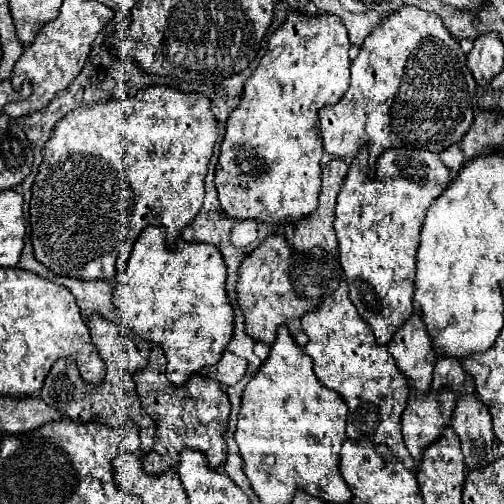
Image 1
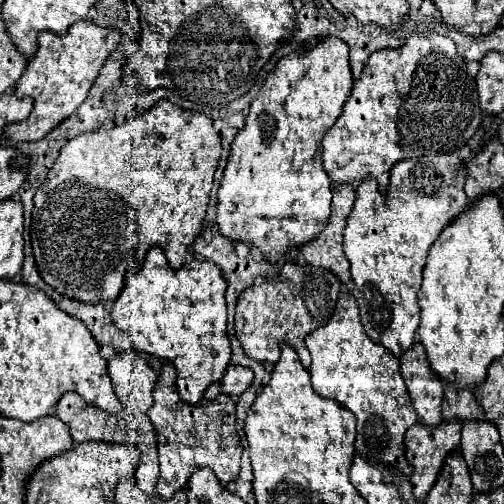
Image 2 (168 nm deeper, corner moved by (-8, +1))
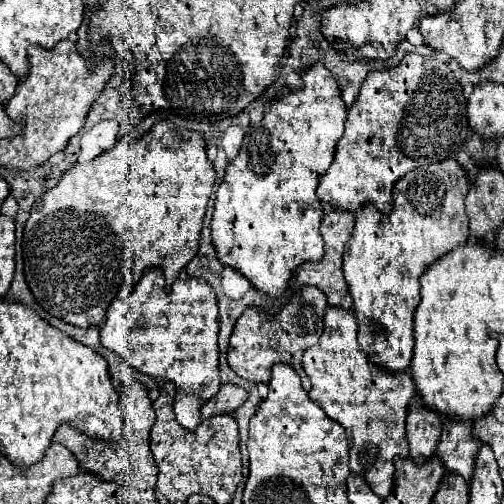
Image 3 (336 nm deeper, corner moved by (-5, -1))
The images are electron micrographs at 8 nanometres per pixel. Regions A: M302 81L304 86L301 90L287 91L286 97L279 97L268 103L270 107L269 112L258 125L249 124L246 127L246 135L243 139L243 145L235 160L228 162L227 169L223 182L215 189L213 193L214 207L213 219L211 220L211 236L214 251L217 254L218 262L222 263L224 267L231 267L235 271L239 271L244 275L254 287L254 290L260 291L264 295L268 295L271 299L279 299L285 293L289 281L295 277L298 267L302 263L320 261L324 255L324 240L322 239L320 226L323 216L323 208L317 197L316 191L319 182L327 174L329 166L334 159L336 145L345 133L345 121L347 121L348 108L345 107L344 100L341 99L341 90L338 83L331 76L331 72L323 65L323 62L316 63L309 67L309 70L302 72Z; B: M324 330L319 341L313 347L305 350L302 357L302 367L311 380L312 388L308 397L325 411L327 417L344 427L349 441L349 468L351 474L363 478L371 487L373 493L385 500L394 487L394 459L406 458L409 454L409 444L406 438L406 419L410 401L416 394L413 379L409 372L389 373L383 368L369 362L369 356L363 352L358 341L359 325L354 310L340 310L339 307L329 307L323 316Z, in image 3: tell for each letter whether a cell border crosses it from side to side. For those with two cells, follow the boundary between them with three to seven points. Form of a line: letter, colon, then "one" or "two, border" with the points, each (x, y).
A: one
B: one

